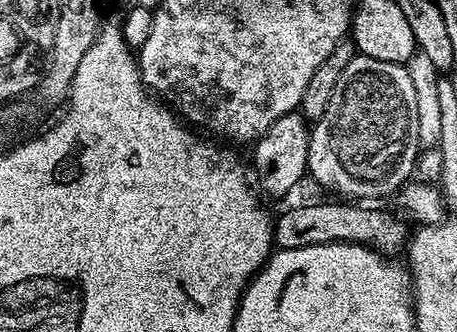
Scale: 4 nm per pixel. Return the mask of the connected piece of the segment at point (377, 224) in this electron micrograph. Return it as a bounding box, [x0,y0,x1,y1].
[272,199,410,255]

